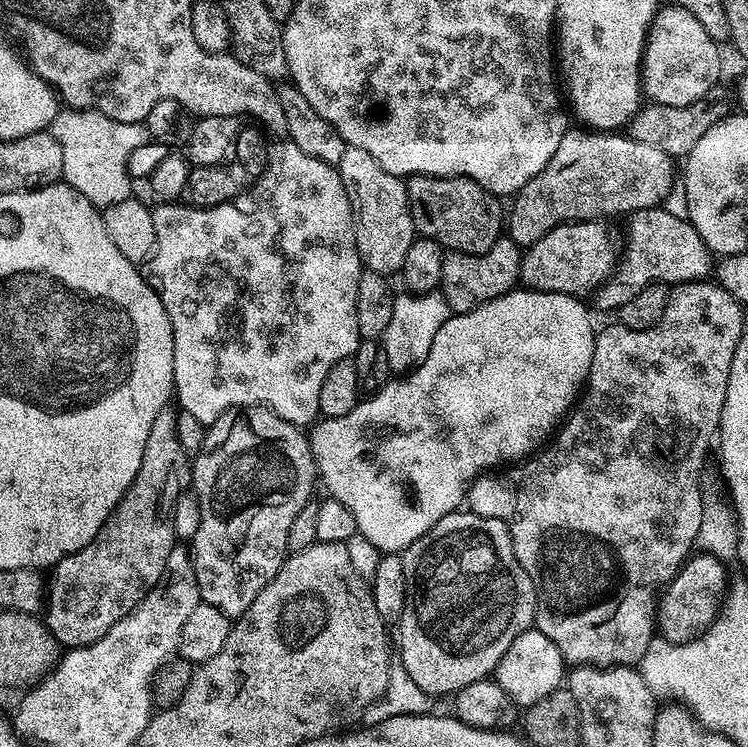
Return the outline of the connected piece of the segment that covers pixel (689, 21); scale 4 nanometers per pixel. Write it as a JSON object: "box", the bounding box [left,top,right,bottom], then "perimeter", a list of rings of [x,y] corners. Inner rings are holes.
{"box":[640,3,720,106],"perimeter":[[[669,3],[669,8],[661,7],[652,18],[648,27],[648,36],[644,39],[644,56],[640,59],[640,86],[643,95],[651,103],[662,106],[690,106],[690,102],[701,100],[709,95],[720,76],[720,52],[717,41],[702,30],[701,24],[694,19],[694,14],[682,10],[676,3]]]}

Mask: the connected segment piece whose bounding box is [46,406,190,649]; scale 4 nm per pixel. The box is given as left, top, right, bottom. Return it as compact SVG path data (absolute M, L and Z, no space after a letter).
M169 406L160 411L158 418L154 418L150 438L146 438L142 466L138 466L134 482L130 482L126 494L110 518L106 518L102 530L98 530L98 534L94 534L92 541L82 546L82 550L62 558L54 565L53 576L50 576L50 585L46 590L46 623L56 643L65 649L98 642L98 638L109 632L123 616L129 616L143 602L144 595L163 577L166 558L170 558L170 550L178 543L174 530L174 506L178 498L185 495L190 484L190 456L182 450L182 442L178 442L176 413L177 409Z

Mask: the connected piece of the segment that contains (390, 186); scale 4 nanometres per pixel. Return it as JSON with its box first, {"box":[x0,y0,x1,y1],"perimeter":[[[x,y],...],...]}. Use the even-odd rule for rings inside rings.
{"box":[338,147,418,278],"perimeter":[[[345,147],[342,162],[338,165],[342,178],[342,186],[348,195],[352,207],[352,221],[356,224],[356,249],[360,255],[360,263],[367,271],[377,272],[389,278],[395,277],[406,262],[406,254],[410,246],[418,238],[418,233],[408,205],[408,185],[401,177],[390,174],[390,170],[382,170],[382,166],[366,150]]]}

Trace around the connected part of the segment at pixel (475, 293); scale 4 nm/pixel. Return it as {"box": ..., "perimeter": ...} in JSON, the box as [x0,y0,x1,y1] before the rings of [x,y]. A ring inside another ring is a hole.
{"box":[439,238,521,314],"perimeter":[[[501,238],[482,254],[448,252],[442,262],[439,291],[443,292],[449,309],[459,314],[469,312],[499,296],[505,296],[517,287],[520,275],[521,245],[511,238]]]}

